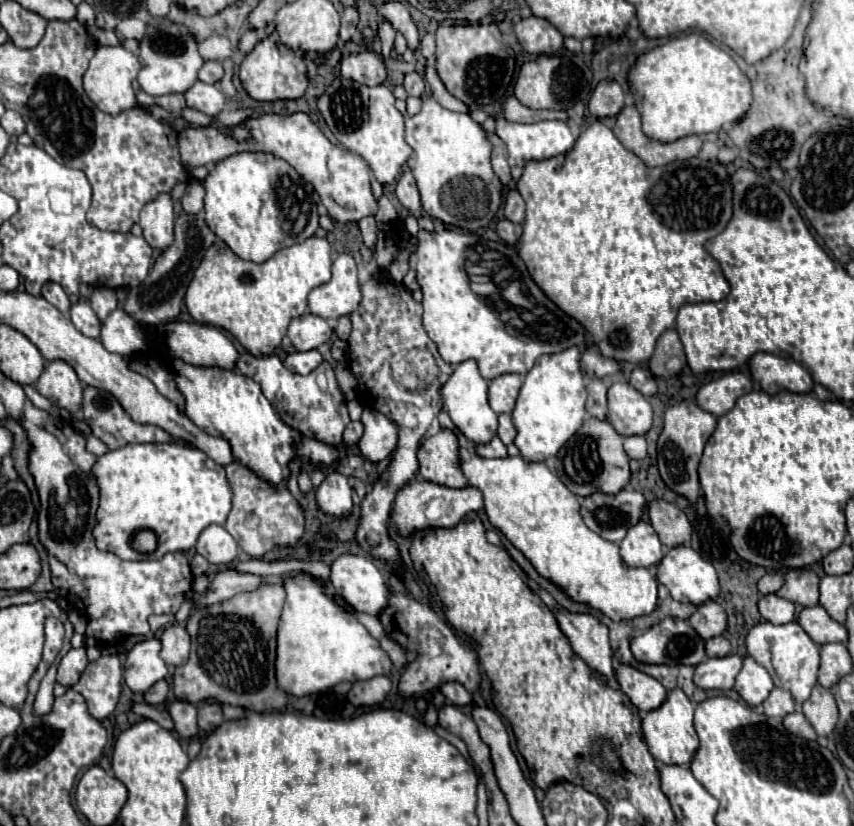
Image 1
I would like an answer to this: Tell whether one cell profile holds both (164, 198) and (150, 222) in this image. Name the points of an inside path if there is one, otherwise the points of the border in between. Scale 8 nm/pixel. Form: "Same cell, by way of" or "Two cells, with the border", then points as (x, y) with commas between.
Same cell, by way of (157, 222)

